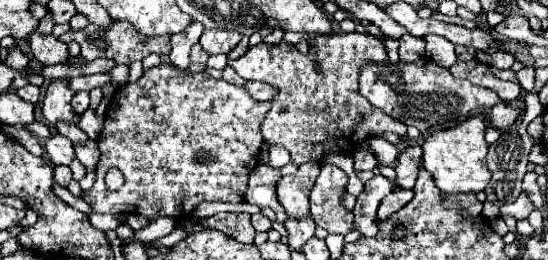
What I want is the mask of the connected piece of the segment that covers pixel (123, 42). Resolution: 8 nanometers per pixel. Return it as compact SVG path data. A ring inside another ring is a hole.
M115 21L109 29L97 29L97 25L91 25L91 23L89 23L83 31L79 31L79 33L69 31L69 33L65 33L65 35L61 35L59 39L61 39L63 43L77 41L77 43L81 45L81 57L85 57L87 61L107 57L107 59L113 59L115 63L131 65L133 61L141 61L141 59L145 59L147 55L151 55L152 53L169 55L171 51L170 36L147 37L147 35L139 33L137 29L133 29L133 25L127 23L127 21Z

